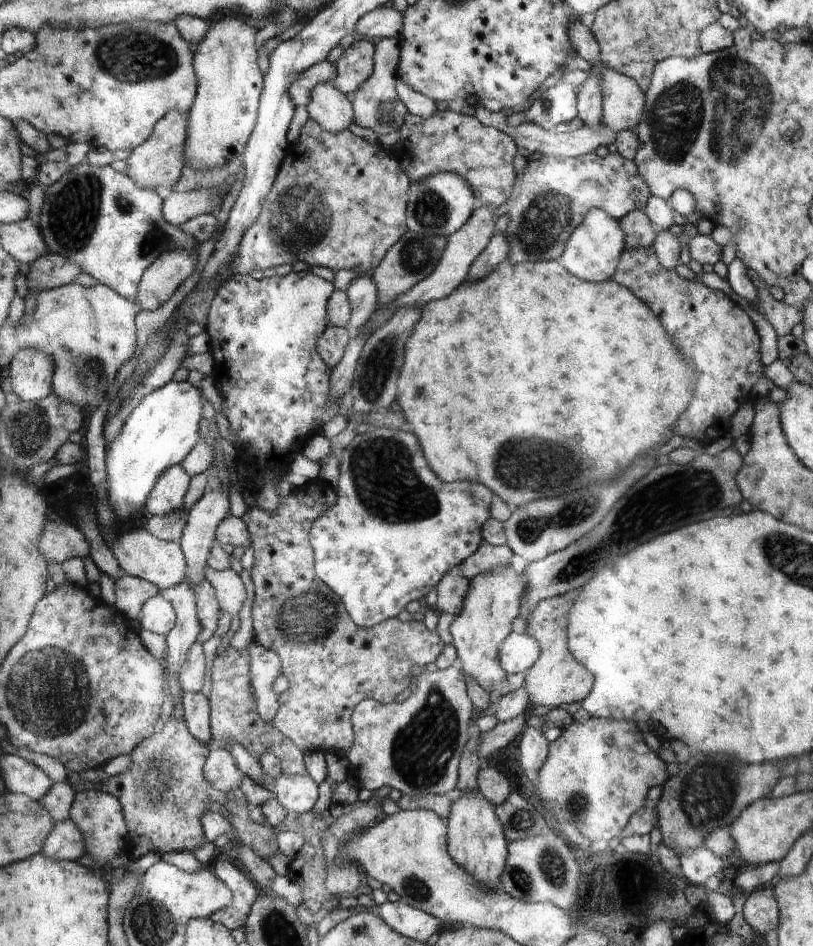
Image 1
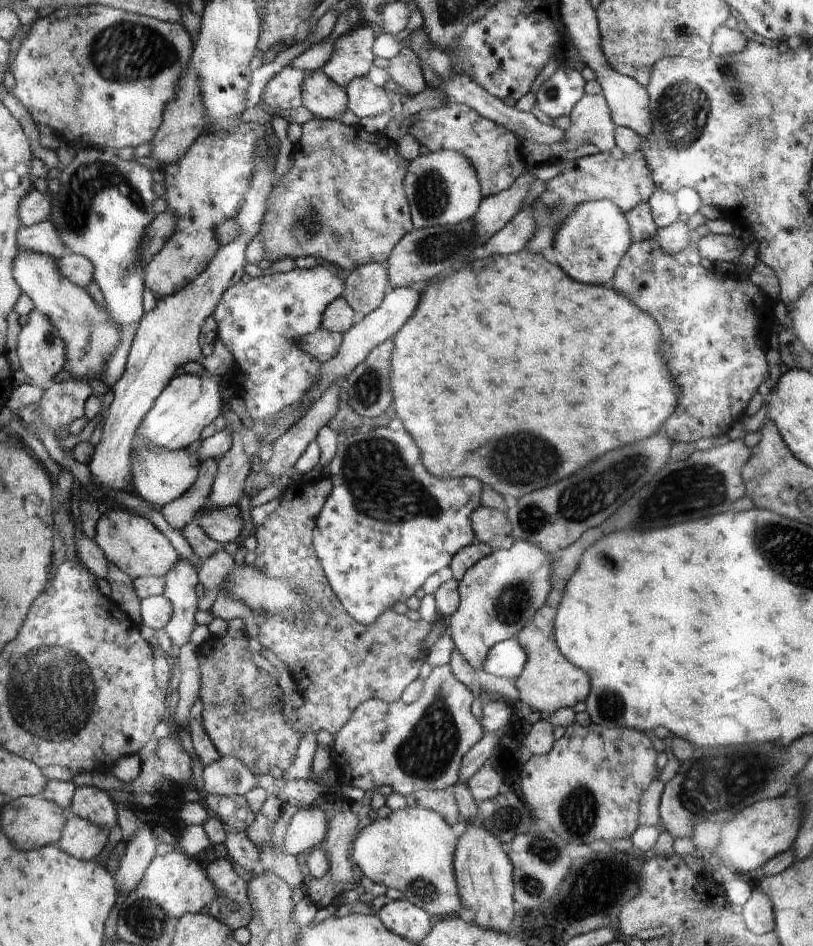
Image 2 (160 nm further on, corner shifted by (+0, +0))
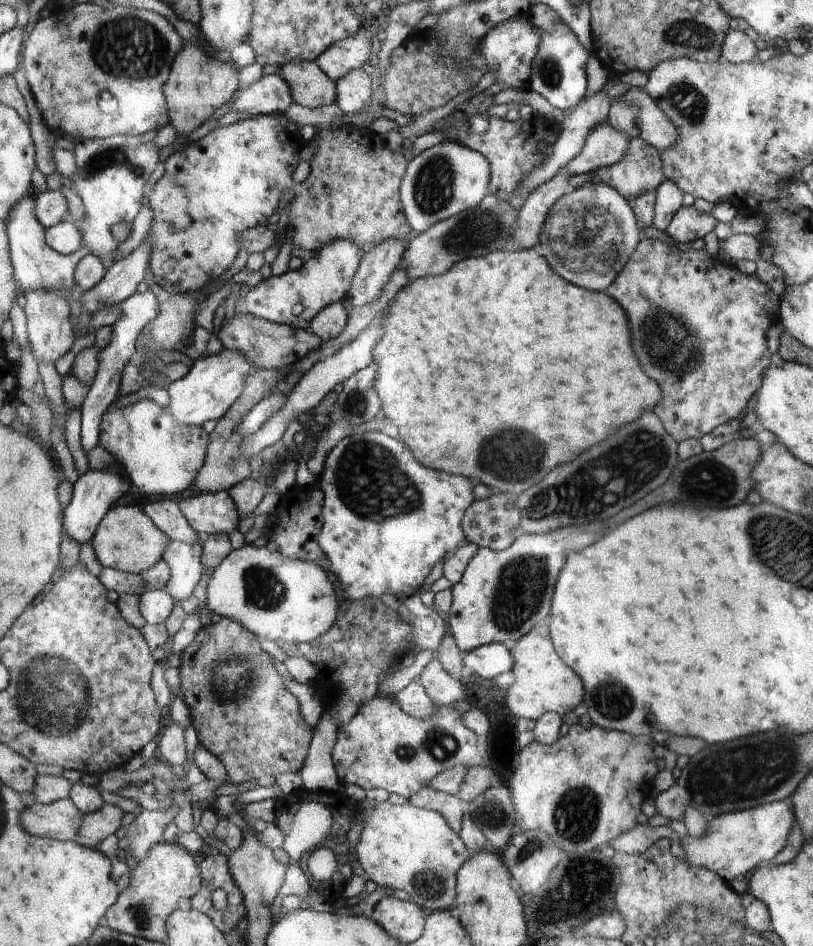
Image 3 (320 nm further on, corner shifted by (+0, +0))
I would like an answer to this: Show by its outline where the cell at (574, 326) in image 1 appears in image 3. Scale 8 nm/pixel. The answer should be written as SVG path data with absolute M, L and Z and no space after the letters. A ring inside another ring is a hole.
M533 247L506 252L492 252L484 258L468 258L452 266L448 274L425 276L412 279L389 302L378 318L382 336L373 348L374 361L378 365L374 388L380 397L384 414L392 420L400 432L400 438L412 446L412 454L424 462L424 466L434 470L444 470L472 478L474 483L482 483L496 489L498 493L520 494L538 484L554 466L574 460L580 452L602 442L608 434L616 432L622 424L638 418L642 410L659 405L662 390L650 380L632 350L626 314L610 296L600 292L588 292L578 286L564 282L552 272L548 262L538 256Z

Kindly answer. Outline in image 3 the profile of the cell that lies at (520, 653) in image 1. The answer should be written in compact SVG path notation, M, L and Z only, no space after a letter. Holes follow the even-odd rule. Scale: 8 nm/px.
M488 643L463 653L463 663L482 678L494 678L511 670L513 656L504 643Z

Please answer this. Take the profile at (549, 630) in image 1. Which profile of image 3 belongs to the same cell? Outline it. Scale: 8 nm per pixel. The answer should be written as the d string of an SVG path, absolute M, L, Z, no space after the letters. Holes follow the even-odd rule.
M548 624L535 626L526 636L518 638L510 652L514 659L511 668L514 681L507 690L505 701L514 716L528 720L537 720L546 712L562 716L583 702L583 680L555 650Z

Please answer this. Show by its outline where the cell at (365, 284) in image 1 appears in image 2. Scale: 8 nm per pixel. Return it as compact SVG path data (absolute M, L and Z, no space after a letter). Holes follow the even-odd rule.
M369 262L346 274L346 292L343 297L355 312L367 315L380 306L388 282L386 265Z

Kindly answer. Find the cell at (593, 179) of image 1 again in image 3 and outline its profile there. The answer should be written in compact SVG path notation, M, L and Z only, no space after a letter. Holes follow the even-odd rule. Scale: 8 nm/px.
M642 137L629 142L627 153L615 165L595 171L594 183L608 183L625 197L638 198L656 186L660 186L666 175L663 173L661 151L648 144Z

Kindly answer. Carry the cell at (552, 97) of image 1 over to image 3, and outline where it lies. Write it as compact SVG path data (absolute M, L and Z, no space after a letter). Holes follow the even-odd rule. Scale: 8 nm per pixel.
M561 18L556 19L550 30L541 31L542 42L540 42L538 54L532 62L530 88L534 92L538 92L540 96L544 96L554 108L565 111L576 107L585 98L588 80L586 80L584 66L580 66L580 64L586 64L590 60L592 52L580 44L572 29L561 20Z

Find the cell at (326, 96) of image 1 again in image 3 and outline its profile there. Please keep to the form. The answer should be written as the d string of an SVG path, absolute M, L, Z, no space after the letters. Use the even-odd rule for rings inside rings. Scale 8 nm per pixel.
M315 61L287 62L276 73L289 84L291 99L300 106L315 109L338 98L335 81Z

